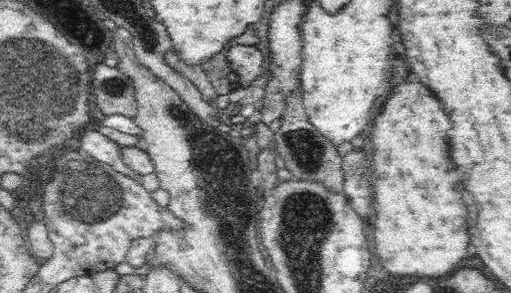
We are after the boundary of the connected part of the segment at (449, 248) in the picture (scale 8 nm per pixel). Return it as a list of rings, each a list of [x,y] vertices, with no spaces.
[[[405,83],[393,89],[393,93],[389,95],[389,99],[383,103],[381,113],[373,119],[371,123],[371,145],[373,145],[373,153],[371,153],[371,169],[375,179],[371,181],[373,185],[373,209],[375,209],[375,223],[373,223],[373,237],[375,237],[375,253],[377,259],[381,263],[381,267],[393,275],[393,277],[443,277],[451,271],[447,269],[455,269],[465,257],[467,257],[467,247],[469,247],[469,235],[467,235],[467,227],[465,227],[465,217],[467,217],[467,209],[461,201],[461,195],[457,189],[453,189],[451,181],[449,181],[449,173],[453,171],[451,159],[447,157],[447,145],[445,145],[445,133],[449,129],[449,119],[445,117],[445,113],[441,111],[439,103],[435,101],[435,97],[429,93],[429,89],[425,89],[425,85],[421,83]]]

